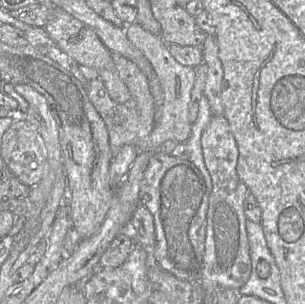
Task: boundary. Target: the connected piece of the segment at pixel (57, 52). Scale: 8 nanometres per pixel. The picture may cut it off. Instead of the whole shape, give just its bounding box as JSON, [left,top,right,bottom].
[25,26,87,87]

